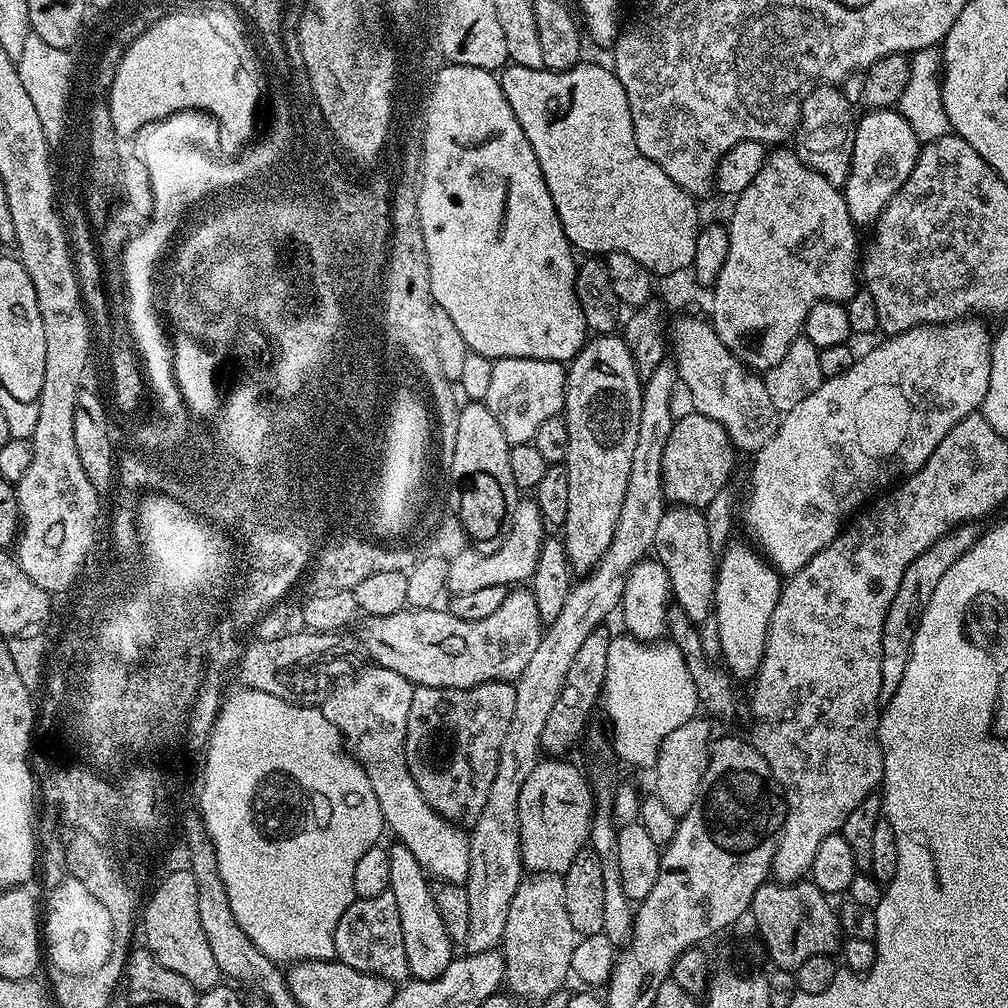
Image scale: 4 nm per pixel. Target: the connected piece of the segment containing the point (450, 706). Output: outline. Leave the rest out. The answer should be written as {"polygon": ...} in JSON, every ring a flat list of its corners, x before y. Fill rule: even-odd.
{"polygon":[[506,680,473,688,413,687,404,757,422,798,442,818,457,826,471,826,482,814,515,701,516,685]]}

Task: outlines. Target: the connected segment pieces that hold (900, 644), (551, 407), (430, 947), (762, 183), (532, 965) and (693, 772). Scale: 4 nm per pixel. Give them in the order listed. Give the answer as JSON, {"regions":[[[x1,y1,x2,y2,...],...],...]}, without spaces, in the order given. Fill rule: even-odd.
{"regions":[[[972,522,951,528,945,536,938,538,938,542,934,542,922,554,918,554,918,558,914,558,914,562,910,562,906,566,906,574,902,574,902,582,898,585,898,594,894,594,894,602,890,602,890,610,886,610,886,622,882,622,881,701,887,702,890,698,894,698,894,690,898,690,898,686,902,686,902,674,906,674,906,662,910,662,912,639,914,634,918,634,918,622,922,622,922,614,930,602,930,597,934,595,934,589,938,587,938,581,941,580,942,574,946,574,946,570,950,570,950,566,954,566,954,562,958,562,958,558,962,558,962,554,966,554,966,550,970,550,970,546,974,546,974,542,980,539,981,529,976,528,979,527]],[[502,358,493,360,492,368,490,390,483,398,483,403,488,405,490,414,498,418,498,426,502,426,502,434,506,434,509,445,531,442,538,426,542,426,546,418,563,413,568,374,561,361]],[[396,842,393,845,388,848,388,891,394,894,394,902,398,902,398,914,402,918,402,942,406,942,408,971,418,980,436,979,450,966,454,957,454,945,446,934,446,926,442,926,442,914,438,914,436,893,428,873,422,866,418,866,418,858,414,858,414,854,410,854,404,844]],[[780,146,769,151,762,170,758,170,758,178,754,178,754,182,750,182,750,186,746,186,746,190,741,196,735,197,733,204,736,205,732,208,732,221,727,221,726,224,730,238,730,254,726,254,726,266,722,266,722,274,718,274,716,283,710,292,712,295,710,323,713,330,718,334,718,338,722,338,722,346,726,346,726,350,730,350,730,354,734,358,738,358,745,368,755,370,760,374,778,366,778,362,782,362,782,358,786,358,786,350,794,343,797,336,803,333,806,314,810,314,810,310,815,304,847,302,854,299,858,291,858,252,856,256,856,232,858,232,858,228,852,223,846,205,843,202,836,202,836,204,787,204,784,199,787,198,788,192,784,189,784,184,817,184,820,186,824,184,824,179,822,174,806,167,791,147]],[[536,874,521,879,510,902,510,915,506,918,502,941,507,991,521,1001,550,999,570,980,577,939,578,933,570,922,570,914,566,914,563,879,556,874]],[[700,719,687,720,682,722,682,726,670,730,670,734,666,734,662,742,654,765,654,773,656,772,654,794,660,799,662,806,666,806,666,810,670,810,670,814,677,818,686,815,690,806,694,806,712,753,714,743,712,728,707,724,709,723,707,719,704,719,705,721]]]}

